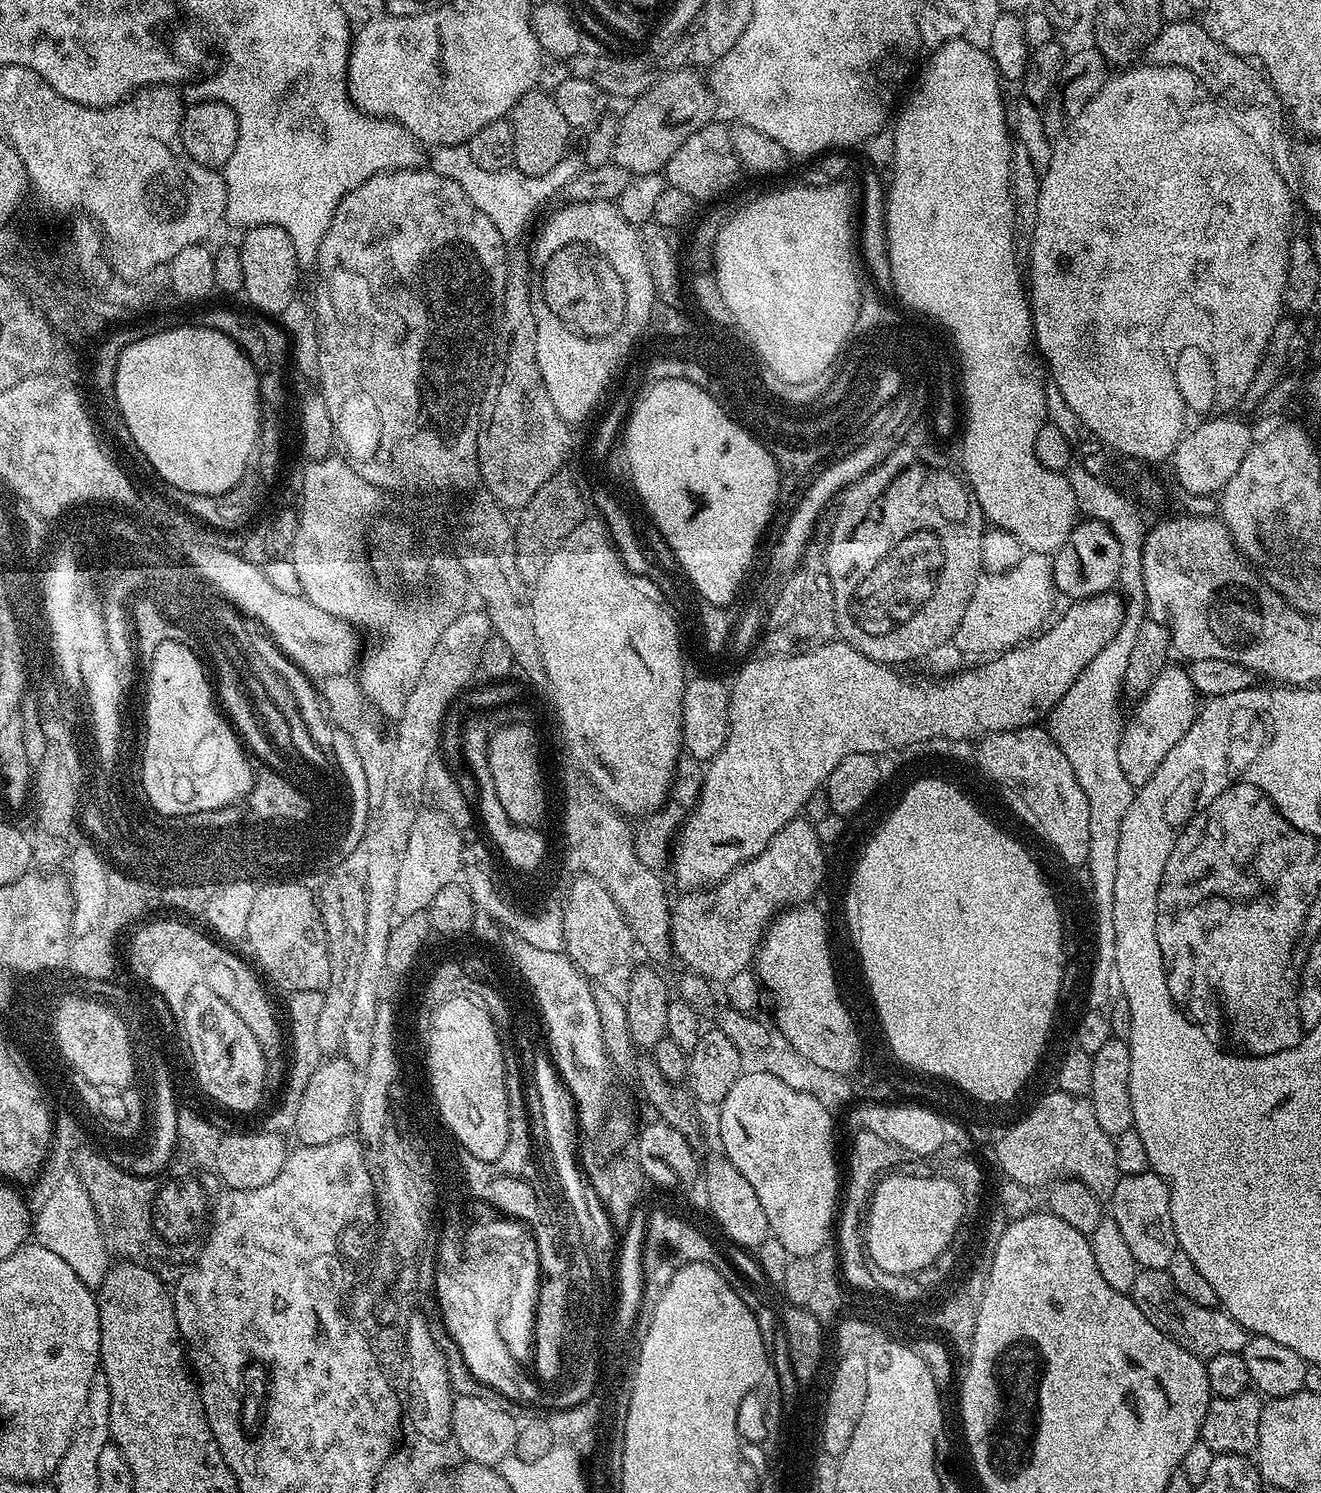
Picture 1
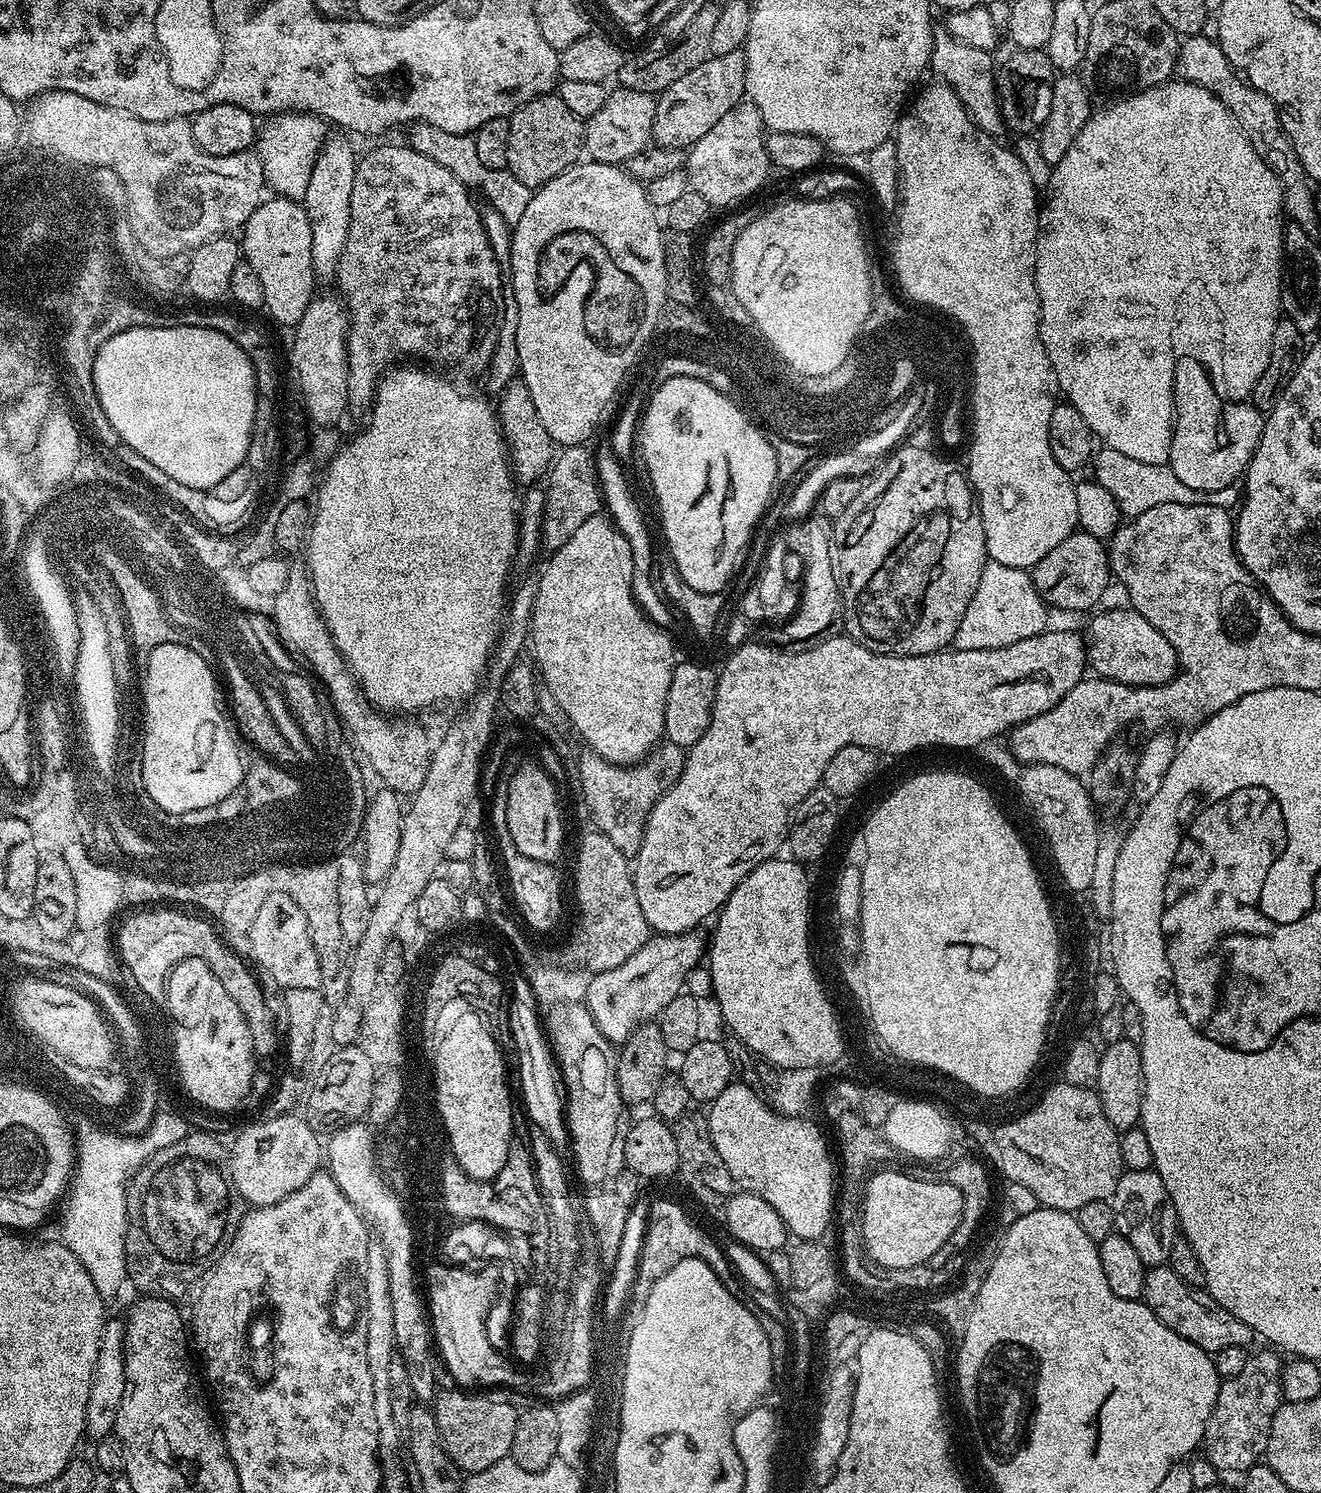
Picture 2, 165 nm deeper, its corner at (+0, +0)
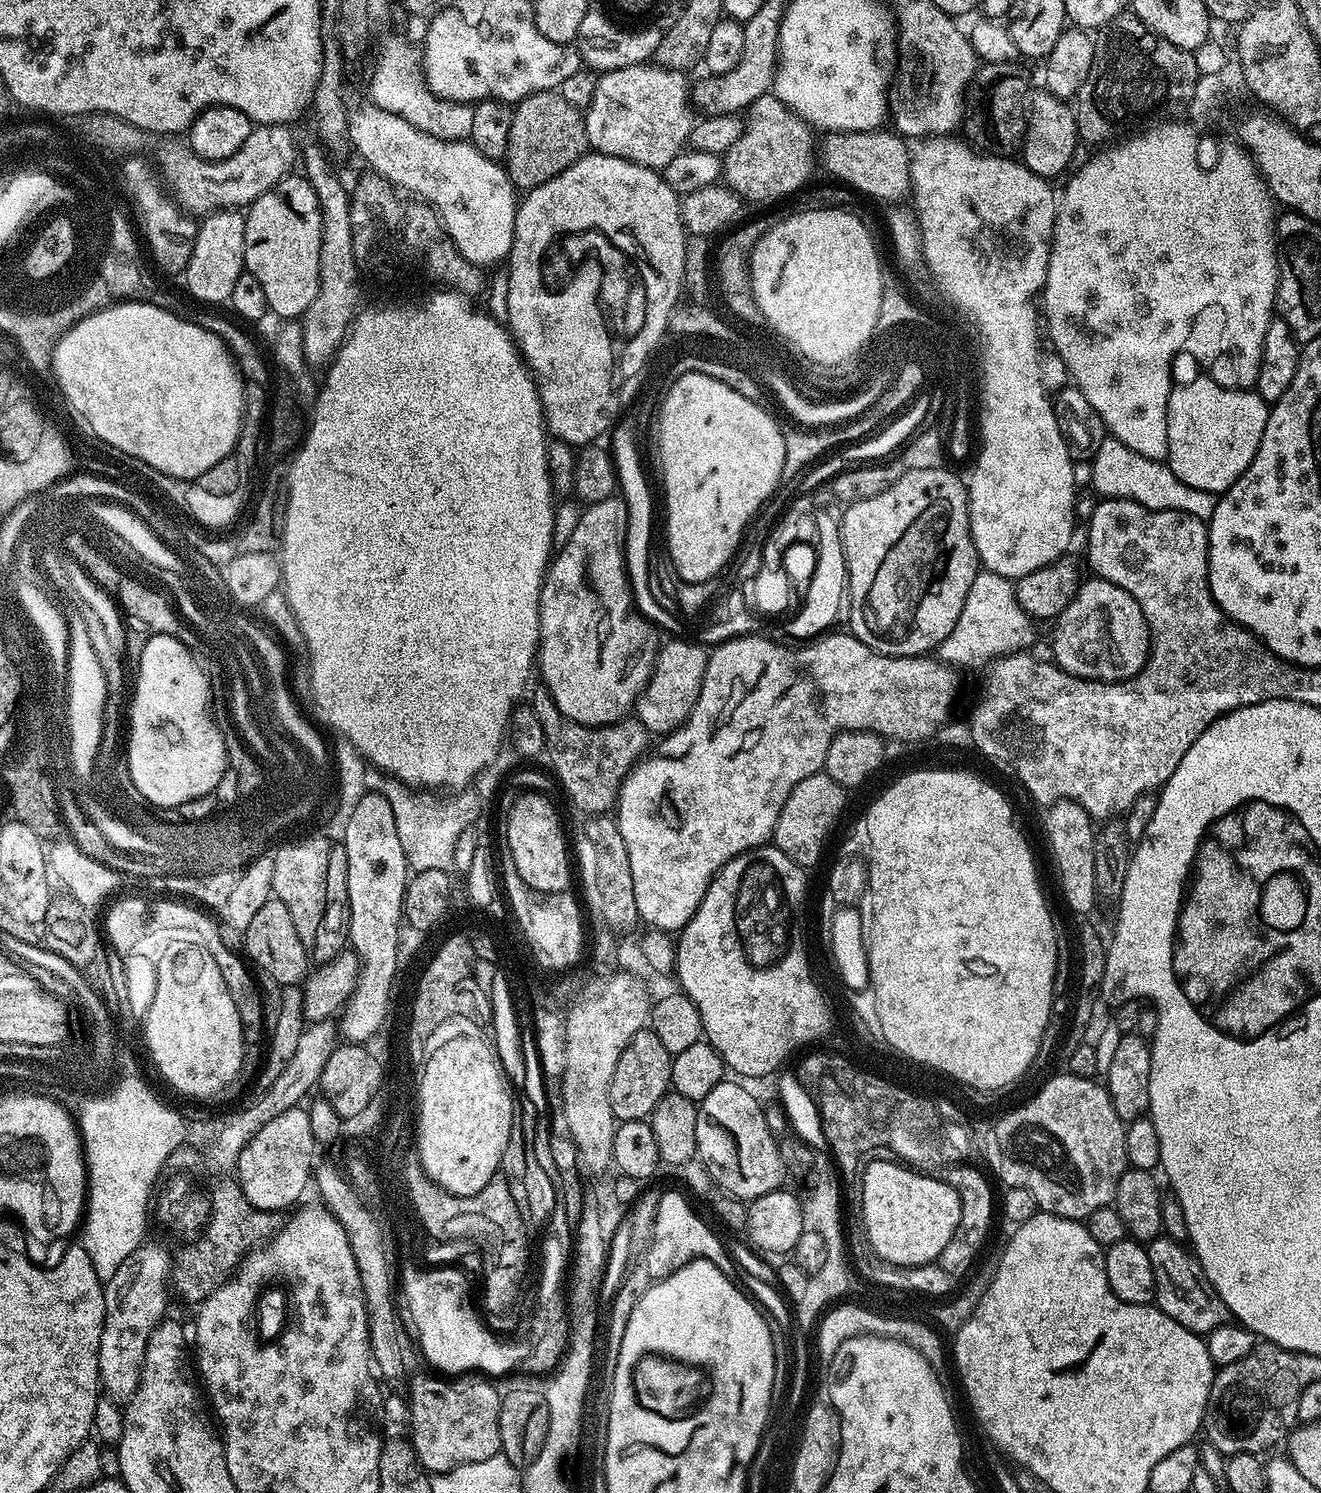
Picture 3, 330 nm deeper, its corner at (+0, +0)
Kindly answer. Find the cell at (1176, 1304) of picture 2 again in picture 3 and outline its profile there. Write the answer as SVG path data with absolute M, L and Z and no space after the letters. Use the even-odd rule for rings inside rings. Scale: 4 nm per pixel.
M1157 1238L1147 1245L1147 1250L1150 1254L1150 1266L1154 1266L1155 1307L1174 1318L1178 1326L1186 1326L1186 1330L1197 1334L1213 1332L1229 1323L1230 1313L1226 1302L1222 1302L1222 1298L1206 1278L1199 1260L1181 1241Z

